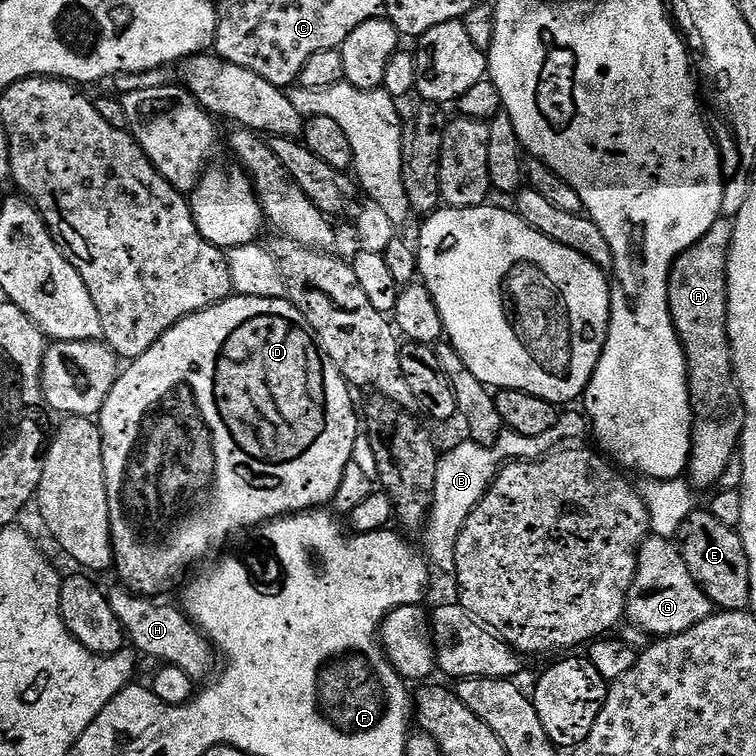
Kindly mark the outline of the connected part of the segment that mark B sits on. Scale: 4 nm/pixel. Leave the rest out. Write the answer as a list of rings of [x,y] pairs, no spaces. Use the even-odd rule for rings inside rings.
[[[558,422],[545,434],[520,435],[517,432],[502,428],[491,444],[485,445],[469,438],[461,440],[454,448],[439,455],[436,464],[436,479],[430,494],[430,504],[427,508],[424,527],[420,534],[420,553],[424,559],[428,579],[438,590],[427,589],[423,603],[427,609],[442,609],[444,606],[454,606],[460,602],[460,592],[457,590],[456,546],[462,526],[478,502],[491,487],[492,480],[507,462],[523,462],[538,460],[555,451],[558,442],[564,436],[563,423]]]

